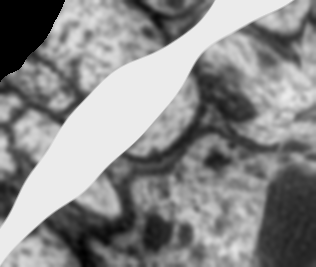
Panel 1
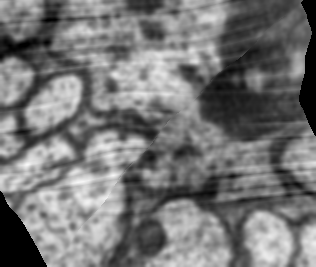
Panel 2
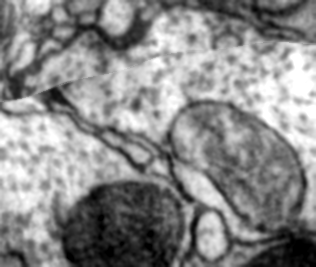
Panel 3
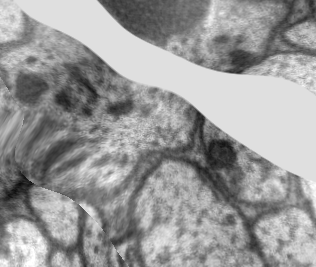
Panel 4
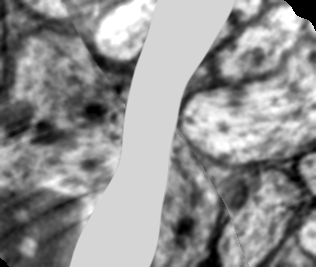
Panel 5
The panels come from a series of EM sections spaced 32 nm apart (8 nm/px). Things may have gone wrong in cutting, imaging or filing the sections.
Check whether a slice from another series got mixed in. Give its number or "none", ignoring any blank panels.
3

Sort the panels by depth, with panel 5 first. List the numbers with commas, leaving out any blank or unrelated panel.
5, 2, 4, 1

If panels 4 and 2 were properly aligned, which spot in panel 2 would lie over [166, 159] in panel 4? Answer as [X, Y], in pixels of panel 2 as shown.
[144, 138]

